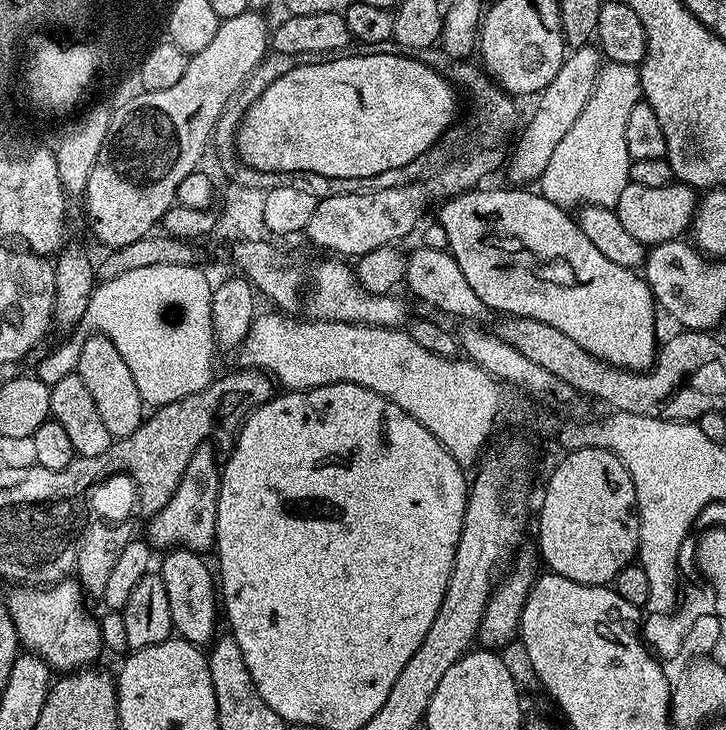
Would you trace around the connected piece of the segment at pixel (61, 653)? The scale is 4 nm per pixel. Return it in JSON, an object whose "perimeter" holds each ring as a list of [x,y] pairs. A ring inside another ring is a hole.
{"perimeter":[[[62,579],[47,586],[16,586],[12,589],[13,592],[6,597],[8,613],[14,622],[16,636],[27,651],[42,657],[49,668],[60,674],[75,672],[97,663],[96,659],[102,655],[100,626],[97,617],[92,617],[84,609],[86,596],[75,579]]]}

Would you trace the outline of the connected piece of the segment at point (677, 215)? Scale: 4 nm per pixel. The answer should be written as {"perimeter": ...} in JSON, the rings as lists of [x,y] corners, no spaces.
{"perimeter":[[[630,182],[626,190],[622,190],[622,198],[618,198],[614,211],[618,222],[622,222],[632,237],[638,238],[638,242],[645,246],[651,246],[681,239],[689,231],[697,203],[697,193],[687,184],[673,182],[666,186],[638,186]]]}

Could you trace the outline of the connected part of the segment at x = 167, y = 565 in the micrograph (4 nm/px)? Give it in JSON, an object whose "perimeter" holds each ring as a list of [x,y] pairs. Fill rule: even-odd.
{"perimeter":[[[173,548],[163,553],[164,561],[158,568],[158,575],[166,586],[166,602],[170,602],[170,618],[175,635],[181,640],[188,640],[197,646],[211,645],[218,635],[216,629],[216,612],[218,616],[218,584],[214,579],[214,572],[208,569],[205,557],[188,548]]]}

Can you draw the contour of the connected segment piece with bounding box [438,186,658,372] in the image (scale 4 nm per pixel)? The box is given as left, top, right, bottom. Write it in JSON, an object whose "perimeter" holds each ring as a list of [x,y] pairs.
{"perimeter":[[[480,186],[471,192],[448,197],[439,205],[438,223],[446,230],[447,251],[457,260],[463,277],[467,279],[471,289],[475,294],[478,294],[485,306],[496,314],[525,316],[526,318],[534,318],[538,322],[546,322],[546,326],[554,326],[554,330],[562,330],[562,334],[566,334],[566,338],[574,338],[574,342],[578,342],[578,346],[582,346],[582,350],[586,350],[594,358],[605,360],[606,363],[613,364],[616,368],[624,368],[627,372],[643,372],[651,368],[658,351],[658,339],[656,340],[658,305],[652,299],[652,291],[643,275],[637,269],[618,266],[618,262],[610,262],[610,258],[606,258],[606,254],[601,254],[594,246],[594,242],[590,242],[590,238],[586,238],[586,234],[582,234],[577,217],[558,207],[554,202],[550,202],[540,195],[539,191],[529,190],[524,186],[484,187]]]}

